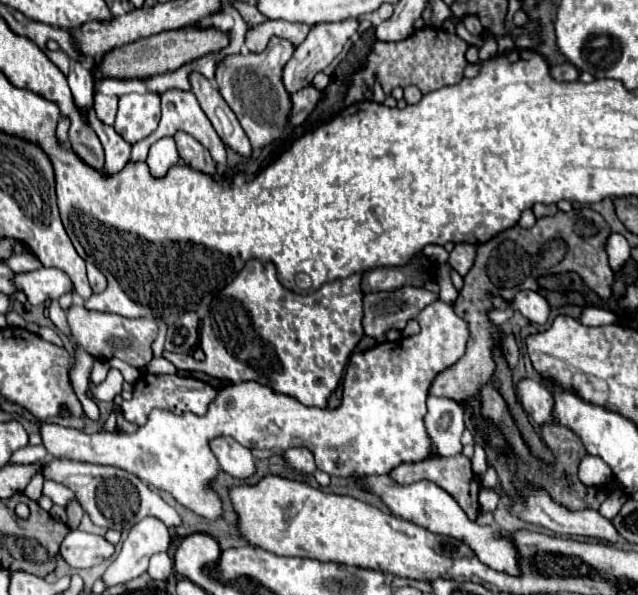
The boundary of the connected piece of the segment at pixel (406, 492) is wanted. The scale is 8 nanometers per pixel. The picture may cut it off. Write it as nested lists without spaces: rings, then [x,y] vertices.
[[[369,475],[369,477],[363,477],[363,481],[369,491],[373,491],[375,495],[379,495],[385,501],[385,505],[391,509],[393,515],[403,517],[415,525],[421,525],[437,535],[465,541],[465,545],[469,545],[473,549],[473,553],[479,557],[479,561],[489,565],[495,571],[509,573],[515,577],[521,575],[521,563],[519,563],[521,555],[517,553],[517,549],[513,545],[513,537],[505,535],[503,531],[499,531],[495,527],[477,525],[475,521],[469,521],[469,517],[465,517],[465,511],[457,505],[457,501],[453,501],[453,497],[449,497],[449,493],[445,493],[445,489],[441,489],[439,485],[433,485],[431,481],[419,481],[419,483],[399,487],[397,483],[393,483],[389,479],[389,475]]]

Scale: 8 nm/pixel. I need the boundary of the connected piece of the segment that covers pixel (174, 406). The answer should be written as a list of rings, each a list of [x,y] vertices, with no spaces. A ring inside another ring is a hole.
[[[145,373],[141,379],[137,379],[135,383],[135,391],[133,397],[129,401],[123,401],[121,411],[125,415],[127,421],[137,423],[137,425],[145,425],[149,413],[153,409],[167,409],[171,413],[195,413],[195,415],[205,415],[207,407],[211,403],[211,399],[217,395],[217,391],[195,377],[179,377],[179,375],[153,375],[153,373]]]

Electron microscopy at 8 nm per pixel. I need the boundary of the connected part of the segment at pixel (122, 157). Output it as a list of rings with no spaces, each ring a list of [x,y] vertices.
[[[89,107],[89,113],[85,113],[85,121],[91,125],[91,129],[99,135],[103,143],[103,149],[105,149],[105,169],[103,171],[109,175],[121,171],[125,163],[129,161],[131,145],[113,127],[99,121],[97,115],[93,113],[93,107]]]

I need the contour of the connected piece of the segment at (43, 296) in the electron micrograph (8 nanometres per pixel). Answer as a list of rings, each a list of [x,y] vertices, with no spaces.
[[[41,267],[27,273],[17,273],[13,277],[17,291],[23,291],[31,305],[41,305],[47,299],[59,299],[63,293],[71,291],[69,277],[53,267]]]

